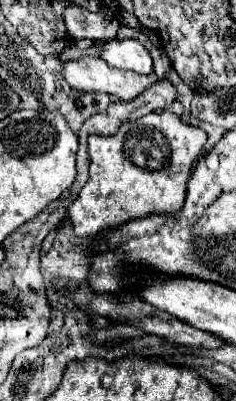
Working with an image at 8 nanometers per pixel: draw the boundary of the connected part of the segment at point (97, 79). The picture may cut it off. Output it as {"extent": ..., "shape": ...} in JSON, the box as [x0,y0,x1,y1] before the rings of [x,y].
{"extent":[64,56,156,100],"shape":[[[84,56],[80,60],[64,62],[66,82],[82,92],[106,92],[120,100],[134,100],[156,82],[156,74],[142,76],[130,70],[110,68],[102,58]]]}

